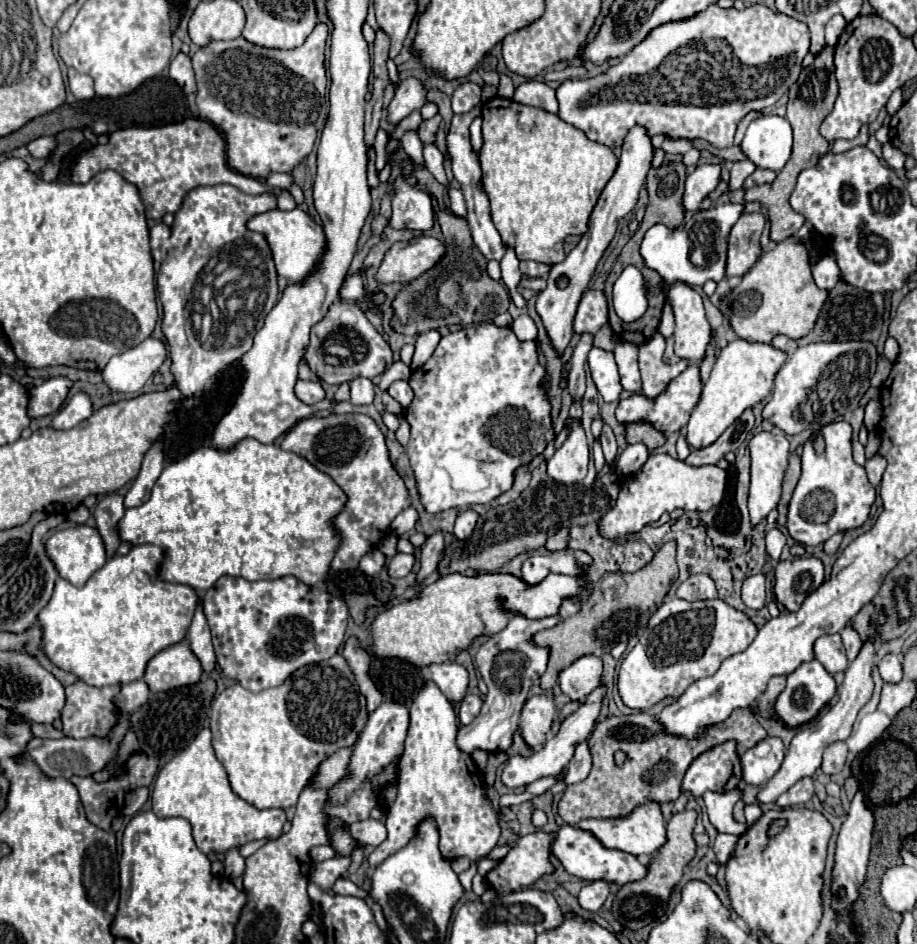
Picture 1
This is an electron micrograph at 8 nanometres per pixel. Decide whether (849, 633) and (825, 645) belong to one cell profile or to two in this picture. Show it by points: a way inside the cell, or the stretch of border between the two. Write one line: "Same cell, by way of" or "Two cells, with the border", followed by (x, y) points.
Two cells, with the border (840, 633), (841, 639), (843, 640), (845, 646), (846, 656), (849, 660), (849, 663)

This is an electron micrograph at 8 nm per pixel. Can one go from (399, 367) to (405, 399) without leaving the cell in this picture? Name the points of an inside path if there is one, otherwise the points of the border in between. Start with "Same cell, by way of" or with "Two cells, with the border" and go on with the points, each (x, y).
Two cells, with the border (388, 391), (390, 389), (390, 386), (396, 380), (404, 379), (409, 381)

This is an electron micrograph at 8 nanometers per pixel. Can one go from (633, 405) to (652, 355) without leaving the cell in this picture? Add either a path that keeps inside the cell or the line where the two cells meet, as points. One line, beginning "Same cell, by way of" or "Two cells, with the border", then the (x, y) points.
Two cells, with the border (641, 393), (646, 398), (657, 398), (666, 390), (668, 384), (690, 364)

